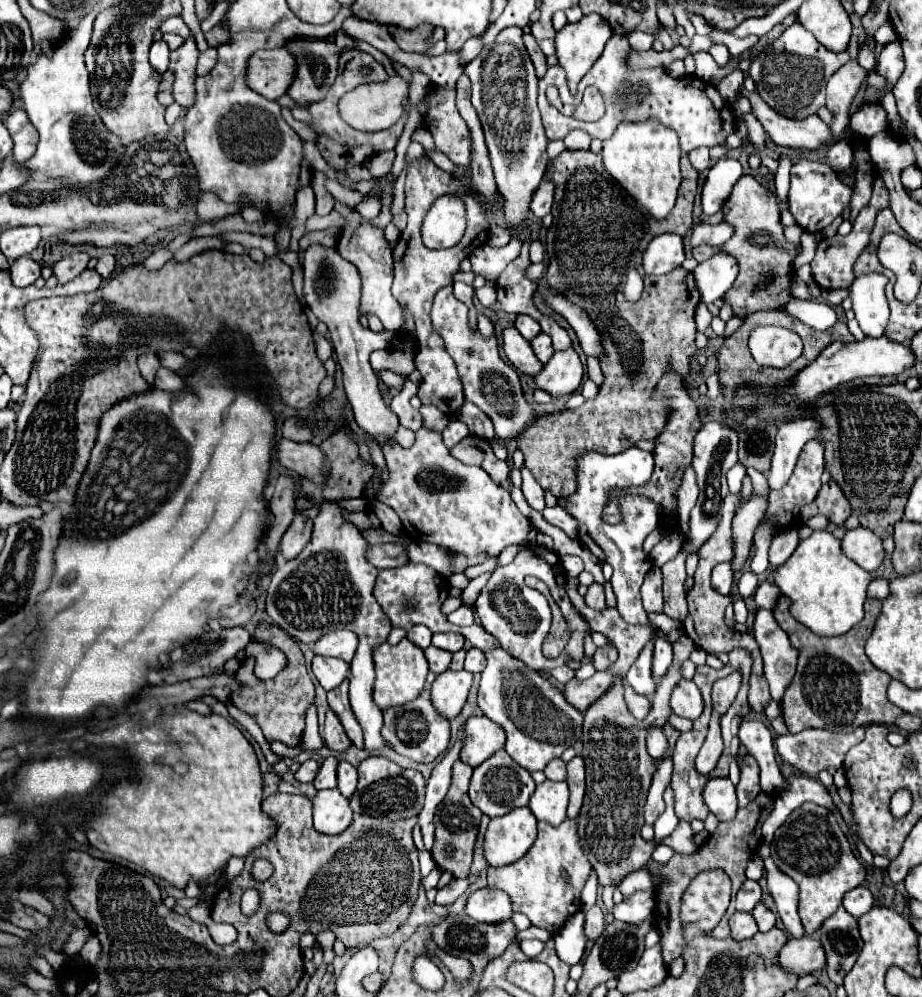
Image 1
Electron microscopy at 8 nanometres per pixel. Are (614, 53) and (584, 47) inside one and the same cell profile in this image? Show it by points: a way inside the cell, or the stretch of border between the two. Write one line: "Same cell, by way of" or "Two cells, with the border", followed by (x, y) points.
Two cells, with the border (578, 88), (583, 76), (593, 67), (596, 59), (603, 53), (607, 42), (614, 35)

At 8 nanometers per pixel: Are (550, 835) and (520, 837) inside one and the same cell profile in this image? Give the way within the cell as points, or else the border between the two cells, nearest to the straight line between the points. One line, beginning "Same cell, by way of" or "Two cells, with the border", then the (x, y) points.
Two cells, with the border (489, 867), (505, 867), (518, 862), (525, 856), (537, 839), (539, 822)

